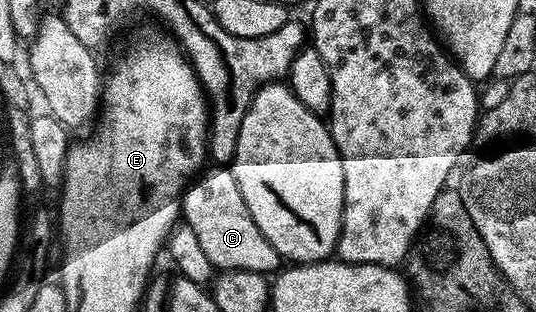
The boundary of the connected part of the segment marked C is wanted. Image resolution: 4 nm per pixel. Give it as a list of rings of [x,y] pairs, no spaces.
[[[211,169],[215,170],[208,174],[200,173],[184,189],[181,195],[182,221],[197,232],[197,240],[201,240],[201,248],[215,265],[216,271],[244,270],[274,275],[281,266],[279,253],[273,244],[269,244],[269,240],[265,240],[261,228],[257,228],[245,204],[245,196],[241,196],[241,188],[237,188],[237,180],[230,169]]]

